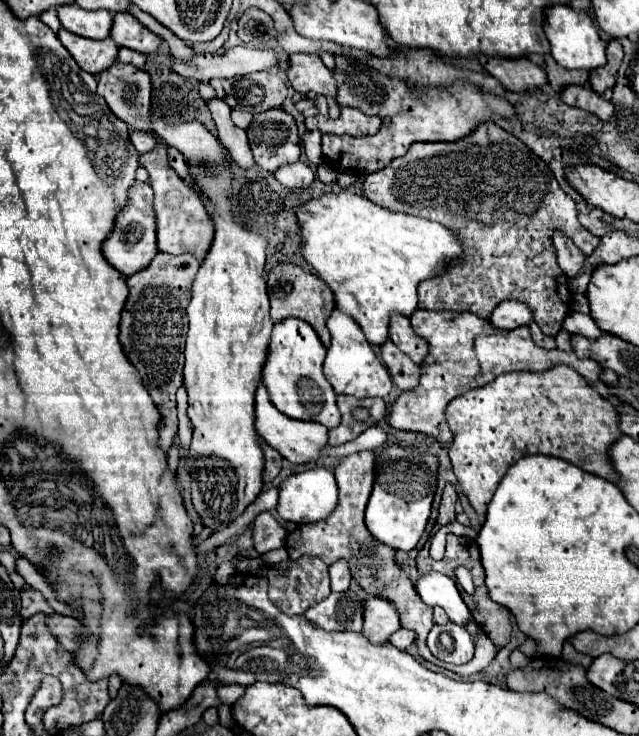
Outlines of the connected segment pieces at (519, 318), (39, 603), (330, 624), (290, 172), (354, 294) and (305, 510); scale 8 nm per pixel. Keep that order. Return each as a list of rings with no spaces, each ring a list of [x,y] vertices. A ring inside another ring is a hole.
[[[506,300],[496,306],[490,316],[490,324],[498,326],[500,330],[514,330],[518,326],[526,326],[532,322],[532,310],[516,300]]]
[[[26,586],[20,590],[22,592],[22,618],[30,618],[38,612],[44,612],[44,614],[54,614],[54,608],[46,602],[46,598],[34,590],[32,586]]]
[[[332,592],[328,598],[312,606],[312,610],[306,610],[306,618],[324,628],[324,630],[350,630],[360,632],[362,630],[362,618],[364,614],[364,598],[360,598],[356,592]]]
[[[294,162],[290,166],[282,166],[280,170],[274,172],[276,180],[290,188],[290,190],[296,190],[296,188],[308,188],[312,182],[314,182],[314,172],[310,166],[302,164],[302,162]]]
[[[352,192],[324,194],[302,204],[296,210],[296,216],[300,220],[304,258],[332,288],[336,308],[352,316],[360,324],[368,342],[374,346],[382,346],[382,342],[388,340],[388,322],[392,314],[410,316],[416,310],[418,284],[436,278],[438,274],[442,274],[442,270],[448,268],[448,264],[464,256],[464,242],[460,242],[460,236],[454,230],[448,230],[442,224],[424,220],[420,216],[384,210],[368,198]]]
[[[322,466],[296,472],[290,478],[286,478],[280,486],[278,512],[288,522],[306,524],[306,522],[324,520],[334,512],[336,504],[338,504],[338,486],[336,486],[334,474],[328,468],[322,468]]]

